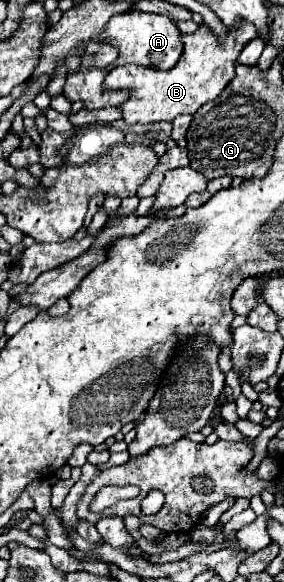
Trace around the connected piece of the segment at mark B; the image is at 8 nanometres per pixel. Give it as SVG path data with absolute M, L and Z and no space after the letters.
M240 22L236 30L230 28L228 38L216 38L206 26L200 24L200 28L194 34L182 34L184 42L184 54L178 60L178 64L168 70L150 70L142 66L116 66L108 72L104 80L106 90L128 90L128 100L120 104L122 120L132 124L154 124L154 122L172 122L180 114L194 114L204 102L216 98L226 84L234 78L234 66L236 58L242 52L242 48L256 38L256 28L248 26L248 22Z

